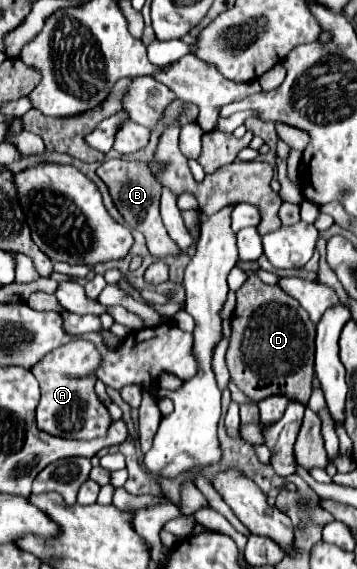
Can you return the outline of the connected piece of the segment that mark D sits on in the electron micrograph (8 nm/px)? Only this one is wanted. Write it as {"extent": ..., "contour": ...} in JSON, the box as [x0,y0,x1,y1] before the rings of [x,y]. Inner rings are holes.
{"extent":[226,274,316,406],"contour":[[[250,274],[236,292],[236,308],[230,324],[232,336],[226,364],[236,386],[254,402],[270,394],[282,394],[288,400],[298,398],[306,406],[312,392],[316,338],[316,324],[306,310],[278,286],[264,284],[258,276]]]}

